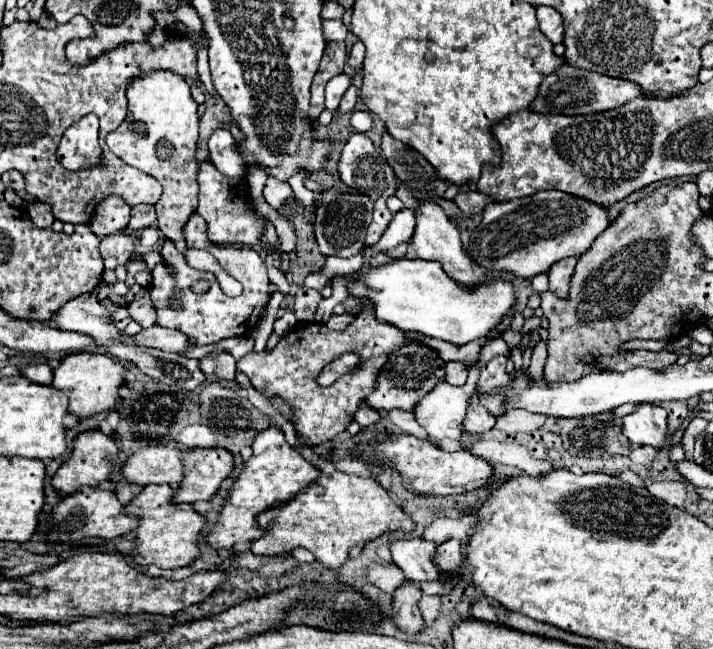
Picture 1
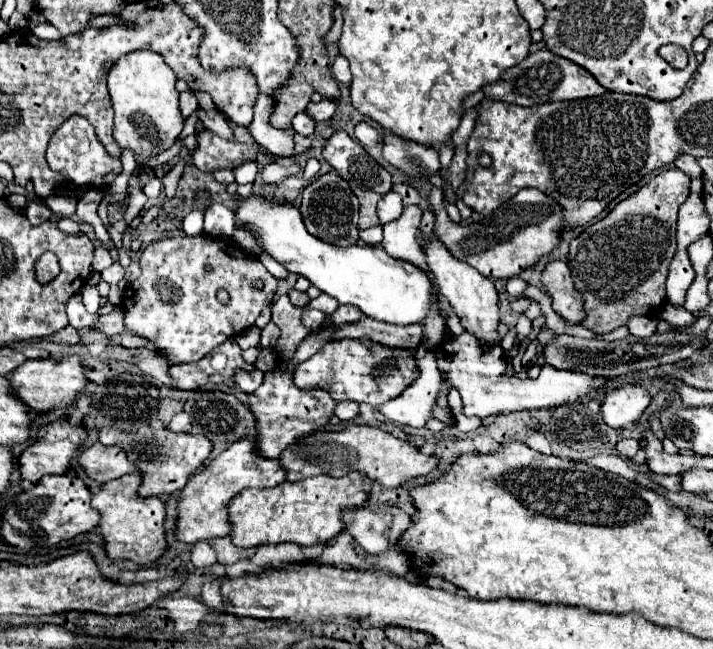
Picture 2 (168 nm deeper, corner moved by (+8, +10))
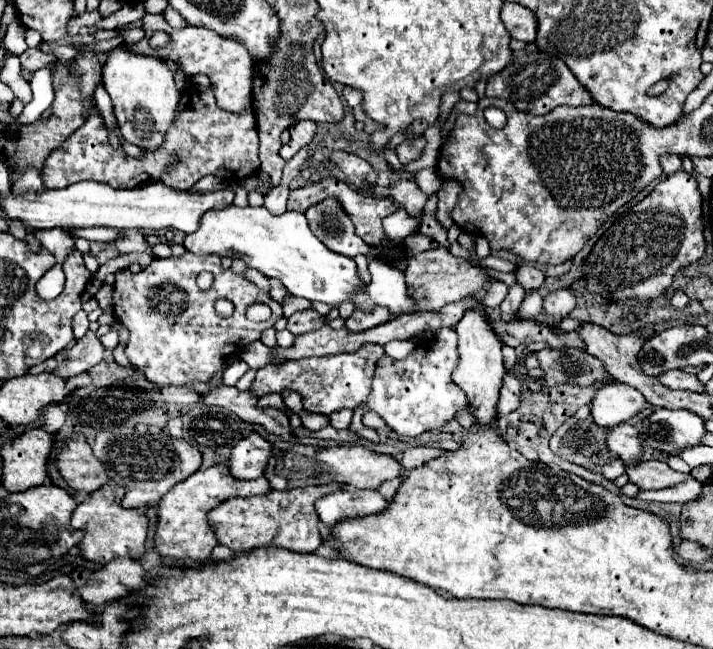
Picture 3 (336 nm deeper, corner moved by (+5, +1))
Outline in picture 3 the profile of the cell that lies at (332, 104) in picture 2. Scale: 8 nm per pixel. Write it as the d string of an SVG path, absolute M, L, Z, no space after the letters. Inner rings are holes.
M299 121L295 127L291 127L291 129L289 129L289 131L291 131L291 141L281 147L279 155L281 155L285 161L289 161L299 149L303 149L305 145L311 143L313 133L315 133L315 127L317 127L317 125L315 125L313 121Z

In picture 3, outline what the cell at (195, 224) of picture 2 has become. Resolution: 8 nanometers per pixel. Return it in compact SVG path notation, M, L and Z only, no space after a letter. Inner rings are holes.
M237 207L219 209L205 213L201 217L199 229L185 235L185 249L195 255L219 255L243 259L249 269L257 269L269 279L277 279L283 287L295 295L309 301L323 301L329 305L341 305L345 301L355 301L359 309L371 309L373 305L385 305L393 315L407 311L407 287L403 271L387 265L379 259L368 262L371 276L369 285L357 279L355 261L327 249L309 229L303 213L287 211L279 217L271 215L265 207Z

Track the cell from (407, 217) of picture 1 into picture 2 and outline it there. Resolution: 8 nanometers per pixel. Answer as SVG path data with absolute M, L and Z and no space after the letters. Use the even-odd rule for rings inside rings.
M406 206L398 220L382 224L382 230L384 230L382 248L390 256L400 258L400 260L408 260L408 262L416 262L418 268L424 268L424 272L428 272L428 264L424 260L422 248L416 238L418 226L420 226L420 208Z

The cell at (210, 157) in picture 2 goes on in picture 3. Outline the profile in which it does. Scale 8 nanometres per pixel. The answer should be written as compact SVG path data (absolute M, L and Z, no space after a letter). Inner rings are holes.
M189 87L181 93L177 115L157 151L143 151L137 159L113 149L101 113L97 107L91 107L87 121L45 159L41 179L45 189L61 189L79 181L99 181L115 189L135 189L145 181L163 181L175 189L191 189L205 175L217 175L221 179L233 179L237 175L237 181L251 177L259 171L257 149L257 121L251 109L243 113L219 111L213 87L205 91Z

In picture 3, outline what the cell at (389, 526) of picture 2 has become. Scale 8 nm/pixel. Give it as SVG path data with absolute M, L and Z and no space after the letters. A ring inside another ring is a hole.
M341 489L315 501L315 509L325 531L329 531L337 521L345 517L373 515L385 507L387 501L375 489Z

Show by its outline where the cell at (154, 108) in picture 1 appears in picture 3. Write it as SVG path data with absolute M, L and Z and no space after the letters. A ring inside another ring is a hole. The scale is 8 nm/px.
M115 47L107 53L103 63L103 85L113 101L123 137L143 151L157 149L169 129L169 123L175 119L179 103L179 91L167 63L155 57L137 55L133 51L129 53L125 47Z

